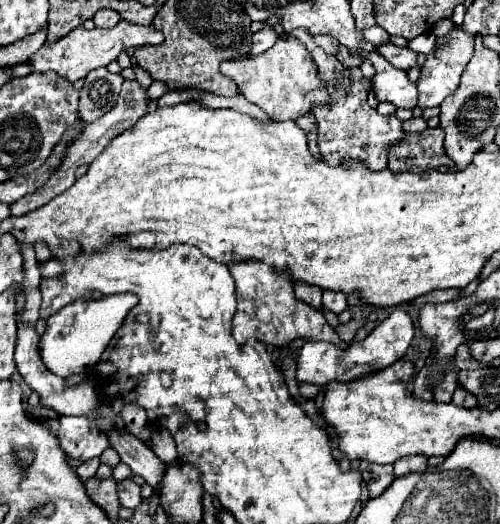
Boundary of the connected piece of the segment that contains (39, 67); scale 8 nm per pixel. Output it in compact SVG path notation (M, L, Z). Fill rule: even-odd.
M120 21L114 29L84 29L82 25L72 29L72 33L60 37L54 43L44 43L38 53L34 53L28 59L28 65L32 67L34 73L46 73L46 71L56 71L60 77L64 77L66 81L74 83L76 79L82 79L88 71L98 69L98 67L106 67L110 61L114 61L118 57L118 53L126 51L128 47L140 47L140 45L158 45L164 41L164 35L160 31L156 31L152 25L144 27L144 25L132 25L128 21Z

